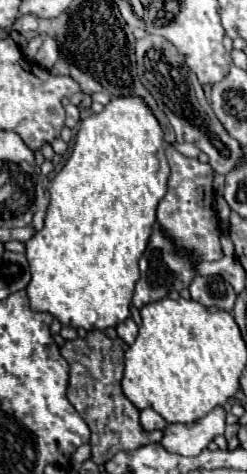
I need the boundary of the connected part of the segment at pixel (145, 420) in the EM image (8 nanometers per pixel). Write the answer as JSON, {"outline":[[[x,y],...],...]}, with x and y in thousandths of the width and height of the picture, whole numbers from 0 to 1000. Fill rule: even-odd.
{"outline":[[[583,863],[567,867],[567,892],[591,909],[623,909],[623,905],[664,905],[672,888],[623,867],[623,863]]]}

